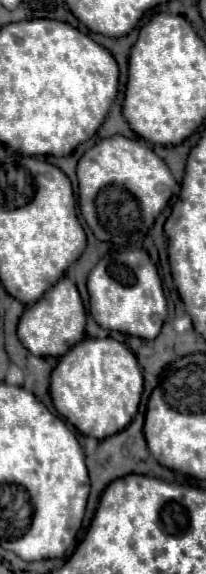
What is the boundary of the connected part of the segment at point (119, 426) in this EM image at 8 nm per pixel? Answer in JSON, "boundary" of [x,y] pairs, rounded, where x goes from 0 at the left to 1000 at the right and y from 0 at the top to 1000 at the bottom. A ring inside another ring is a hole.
{"boundary":[[[408,589],[282,627],[252,648],[243,690],[272,714],[398,756],[524,763],[602,749],[670,714],[689,690],[689,645],[621,603],[553,589]]]}

